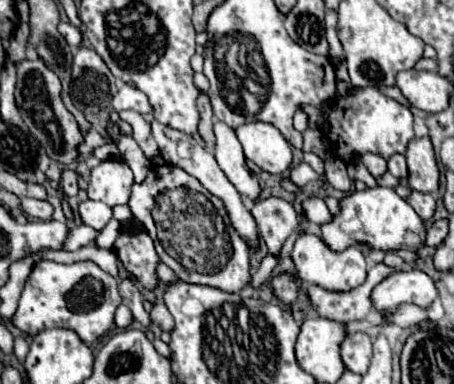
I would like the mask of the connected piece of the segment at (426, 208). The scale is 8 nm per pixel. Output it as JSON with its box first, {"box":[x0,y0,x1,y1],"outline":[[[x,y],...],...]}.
{"box":[407,192,435,218],"outline":[[[411,192],[407,202],[415,208],[415,212],[421,216],[421,218],[431,218],[433,212],[435,212],[435,202],[429,194],[421,194],[421,192]]]}

